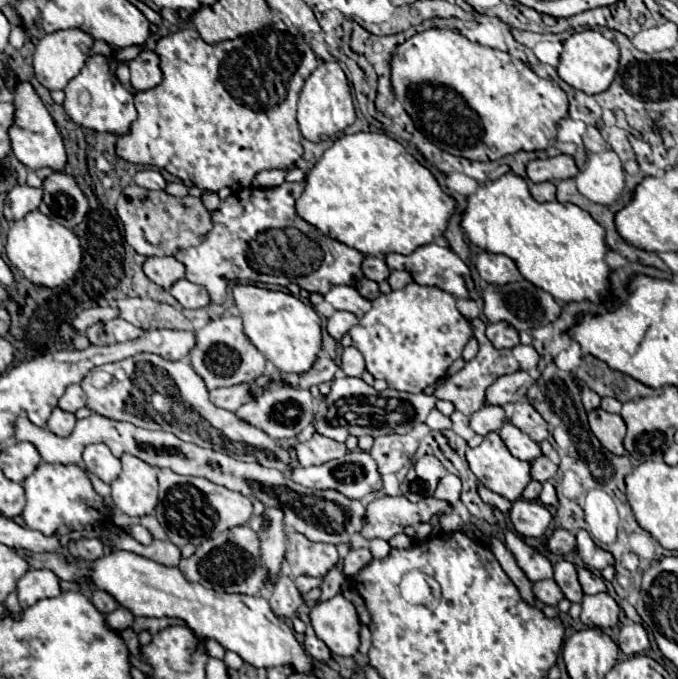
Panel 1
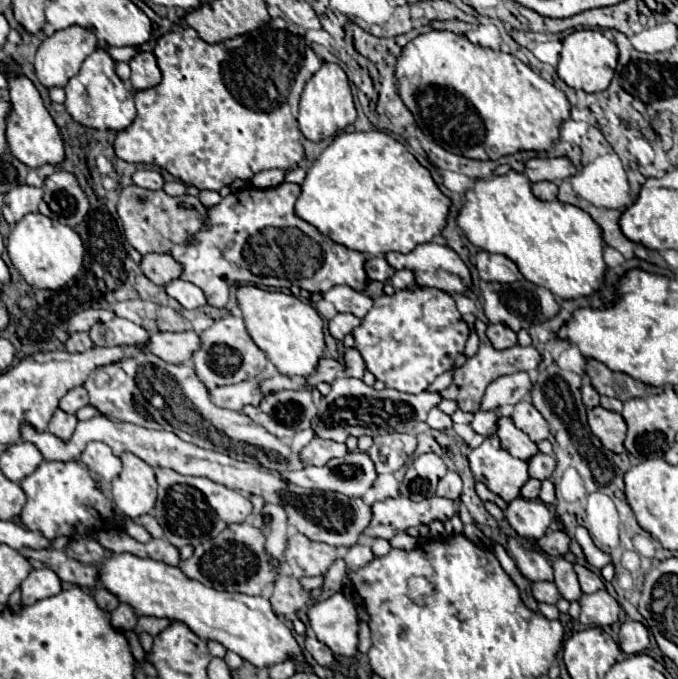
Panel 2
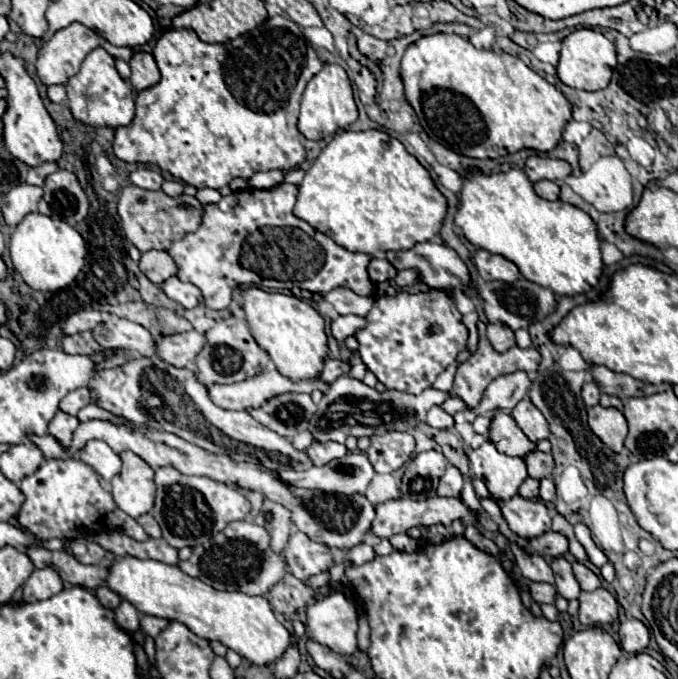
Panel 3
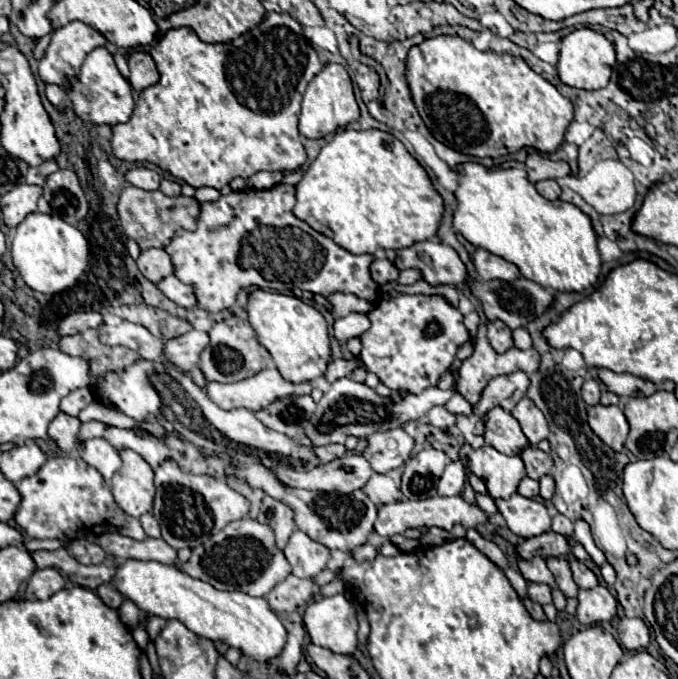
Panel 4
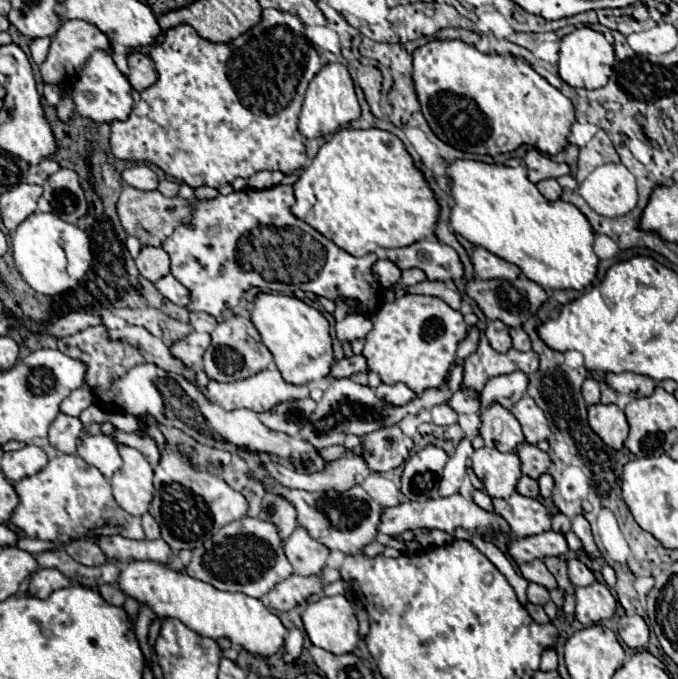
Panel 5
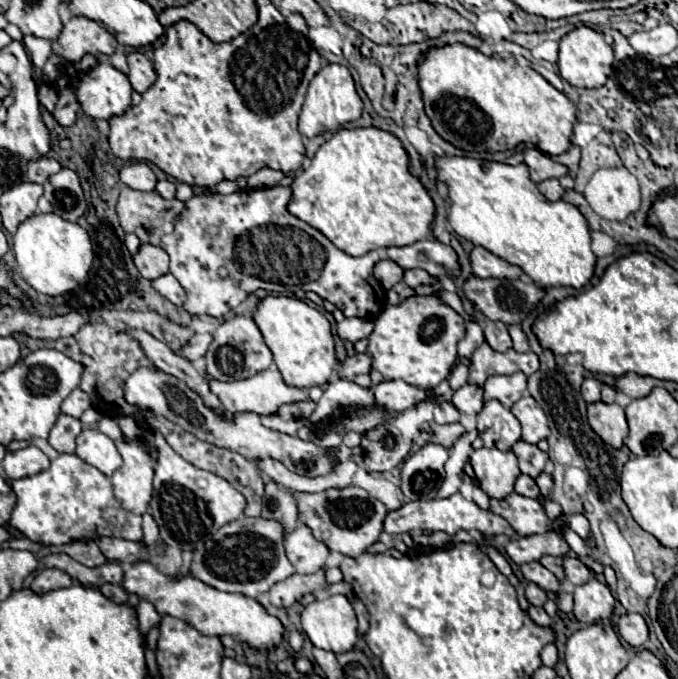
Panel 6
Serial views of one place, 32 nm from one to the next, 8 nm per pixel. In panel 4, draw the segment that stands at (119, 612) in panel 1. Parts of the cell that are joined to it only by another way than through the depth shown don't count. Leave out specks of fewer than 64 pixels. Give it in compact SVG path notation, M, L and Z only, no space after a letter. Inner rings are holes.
M126 600L120 606L120 618L130 630L134 630L138 624L138 618L140 618L140 608L136 608L136 604L132 604L132 600Z

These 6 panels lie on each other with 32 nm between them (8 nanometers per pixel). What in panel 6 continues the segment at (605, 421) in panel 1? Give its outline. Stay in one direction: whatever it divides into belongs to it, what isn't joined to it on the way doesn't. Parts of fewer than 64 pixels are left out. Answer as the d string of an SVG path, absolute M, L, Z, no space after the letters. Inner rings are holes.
M588 404L588 424L606 444L612 448L622 448L622 440L628 434L628 424L620 404Z

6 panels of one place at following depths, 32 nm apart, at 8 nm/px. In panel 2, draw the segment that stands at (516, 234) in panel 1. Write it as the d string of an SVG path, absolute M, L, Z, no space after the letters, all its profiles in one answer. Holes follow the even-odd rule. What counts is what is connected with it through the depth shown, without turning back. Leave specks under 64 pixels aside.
M510 170L502 176L476 178L472 188L464 192L464 206L458 212L456 224L474 246L486 252L504 254L518 266L518 270L526 280L548 288L554 296L562 300L590 296L594 290L600 288L600 282L606 272L606 264L602 260L604 240L602 240L600 226L588 216L588 212L572 204L562 204L560 200L554 200L554 202L538 200L532 192L530 180L522 172Z

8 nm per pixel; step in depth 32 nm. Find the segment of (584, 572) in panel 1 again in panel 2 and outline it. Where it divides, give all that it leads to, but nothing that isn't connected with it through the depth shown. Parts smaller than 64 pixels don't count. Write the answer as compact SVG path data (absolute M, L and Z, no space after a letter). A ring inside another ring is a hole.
M574 564L574 570L576 570L578 582L580 582L580 586L582 586L582 592L596 592L596 590L604 588L602 578L598 578L598 576L596 576L592 570L588 570L586 566Z

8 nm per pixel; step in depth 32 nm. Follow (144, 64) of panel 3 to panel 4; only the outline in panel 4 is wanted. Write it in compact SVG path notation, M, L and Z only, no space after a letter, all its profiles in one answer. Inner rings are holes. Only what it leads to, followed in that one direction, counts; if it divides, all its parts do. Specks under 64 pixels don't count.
M132 52L130 58L128 58L128 66L130 66L130 84L134 90L144 90L152 84L158 82L160 74L156 70L156 64L152 60L150 54L144 54L144 52Z

